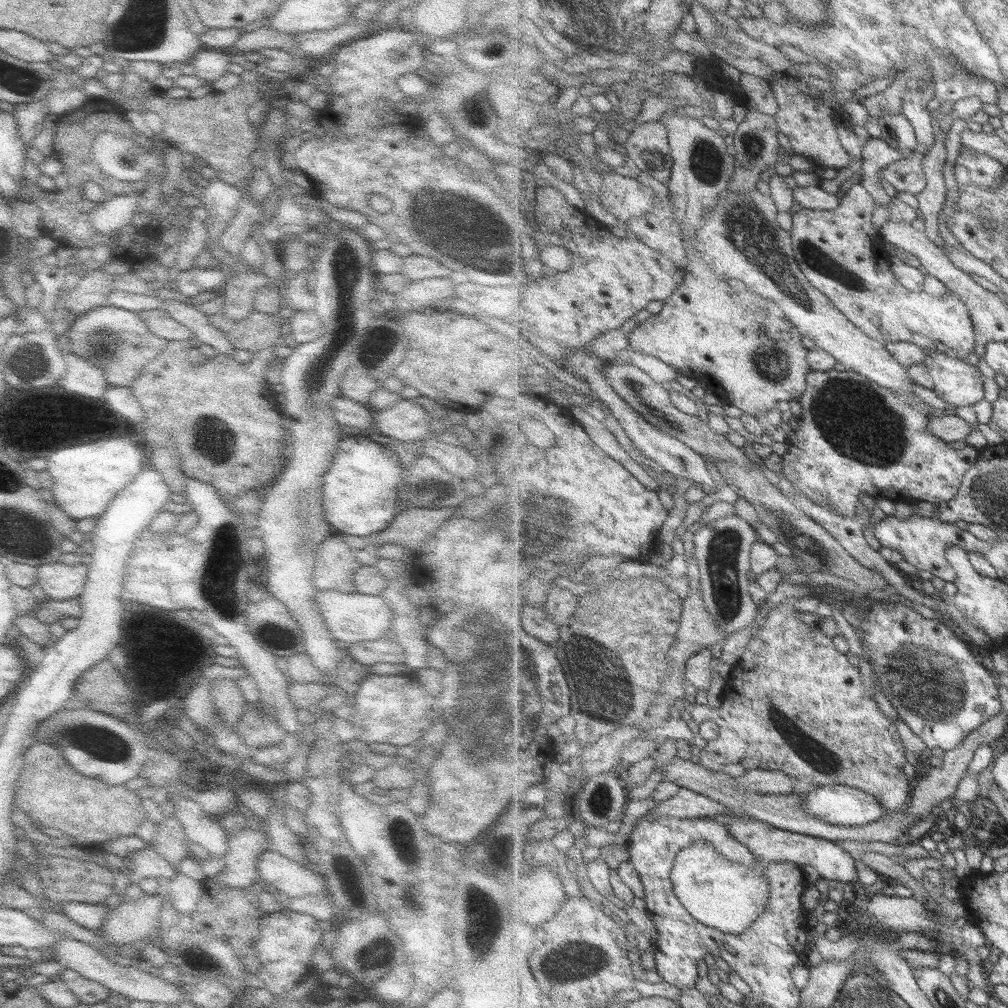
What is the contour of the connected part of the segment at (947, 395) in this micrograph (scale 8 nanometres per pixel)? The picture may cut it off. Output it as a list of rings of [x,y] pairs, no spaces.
[[[926,351],[924,366],[934,383],[934,392],[944,402],[955,407],[970,406],[985,399],[984,377],[979,369],[960,358],[951,358],[939,351]]]

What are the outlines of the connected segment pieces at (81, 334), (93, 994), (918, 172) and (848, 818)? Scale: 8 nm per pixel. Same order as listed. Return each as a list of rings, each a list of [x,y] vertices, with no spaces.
[[[97,305],[79,315],[66,332],[66,351],[105,368],[109,386],[131,386],[141,369],[167,346],[168,341],[154,335],[136,311],[113,305]]]
[[[65,967],[64,970],[58,972],[56,977],[60,978],[62,983],[71,990],[79,1003],[91,1006],[91,1004],[102,1002],[107,998],[107,988],[98,982],[83,978],[70,968]]]
[[[919,142],[911,159],[907,162],[897,160],[889,164],[880,172],[880,176],[887,180],[896,192],[908,193],[917,198],[928,184],[922,164],[927,151],[929,148],[924,148]]]
[[[817,785],[811,792],[801,795],[807,814],[835,826],[865,826],[885,816],[886,810],[879,798],[857,787],[845,785]]]

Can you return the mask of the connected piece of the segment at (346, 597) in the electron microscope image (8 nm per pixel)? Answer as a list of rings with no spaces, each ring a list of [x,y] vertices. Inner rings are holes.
[[[324,590],[317,591],[314,597],[327,630],[339,645],[348,646],[357,642],[372,641],[379,636],[387,636],[383,632],[389,632],[387,628],[390,628],[392,612],[380,595],[369,596],[359,594],[357,591],[346,593]]]

